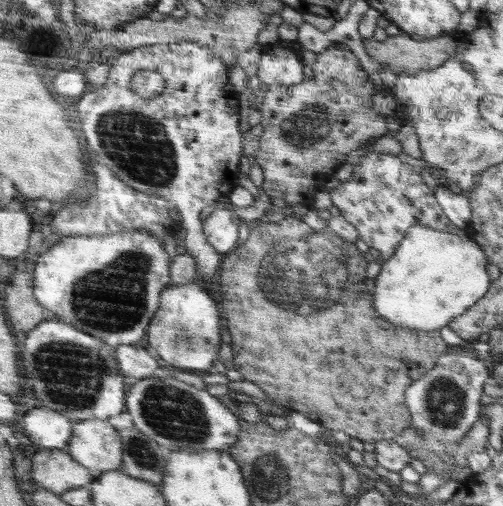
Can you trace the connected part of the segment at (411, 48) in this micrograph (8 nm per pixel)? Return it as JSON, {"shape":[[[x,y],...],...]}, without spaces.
{"shape":[[[405,34],[394,35],[394,37],[388,36],[386,41],[376,41],[374,37],[369,39],[363,38],[362,41],[366,53],[379,62],[381,67],[386,66],[390,68],[397,77],[402,70],[414,75],[420,70],[440,67],[440,65],[448,62],[452,57],[456,57],[458,47],[458,41],[454,34],[428,39],[415,38]]]}

